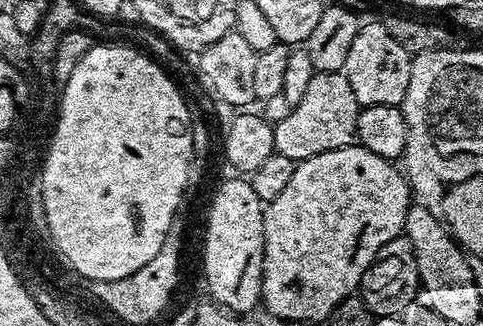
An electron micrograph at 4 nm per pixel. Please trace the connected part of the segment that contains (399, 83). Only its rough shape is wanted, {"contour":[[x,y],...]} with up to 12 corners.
{"contour":[[357,25],[342,71],[356,107],[397,105],[409,51]]}

